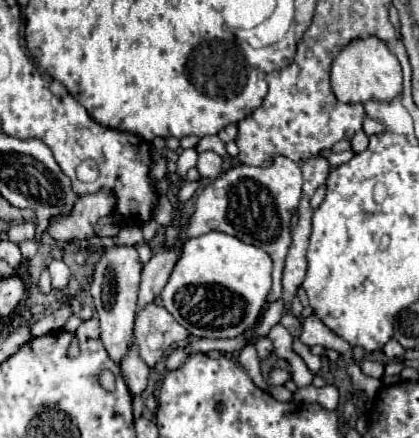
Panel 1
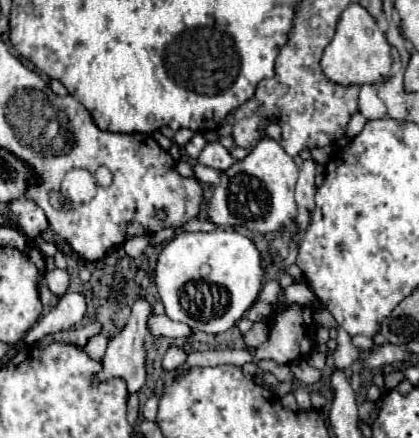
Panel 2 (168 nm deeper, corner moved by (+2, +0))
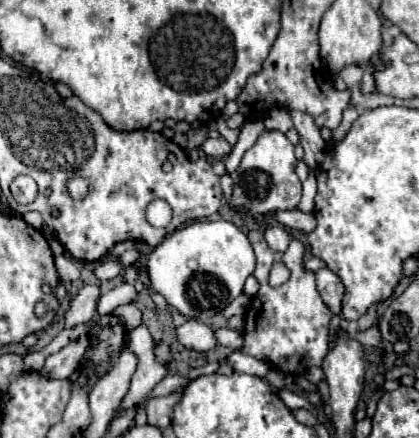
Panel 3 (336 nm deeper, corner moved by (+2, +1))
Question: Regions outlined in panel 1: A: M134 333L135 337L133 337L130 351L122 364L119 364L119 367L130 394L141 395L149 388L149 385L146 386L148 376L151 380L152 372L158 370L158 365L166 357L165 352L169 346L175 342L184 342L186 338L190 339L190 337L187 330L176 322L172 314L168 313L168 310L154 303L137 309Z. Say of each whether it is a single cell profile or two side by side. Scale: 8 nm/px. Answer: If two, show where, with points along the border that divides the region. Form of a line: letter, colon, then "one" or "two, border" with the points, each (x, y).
A: two, border (134, 342), (137, 354), (151, 372)

